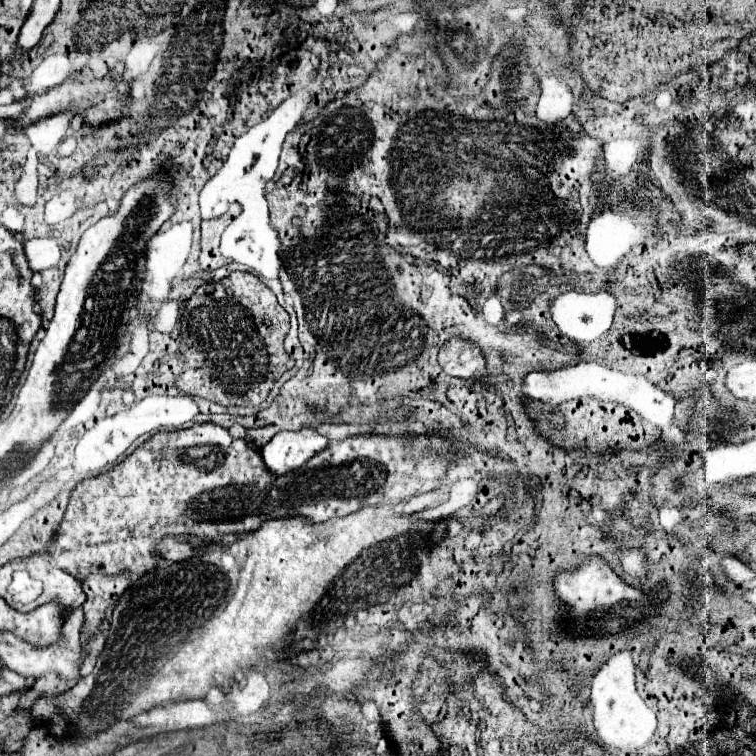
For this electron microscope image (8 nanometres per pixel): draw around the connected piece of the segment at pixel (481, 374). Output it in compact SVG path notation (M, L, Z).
M461 335L449 337L439 347L439 365L447 375L453 375L465 381L487 383L487 377L489 377L483 349Z

